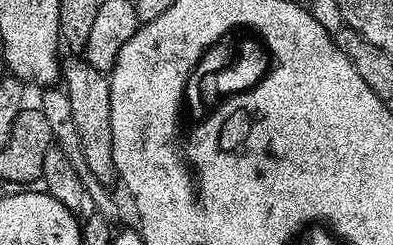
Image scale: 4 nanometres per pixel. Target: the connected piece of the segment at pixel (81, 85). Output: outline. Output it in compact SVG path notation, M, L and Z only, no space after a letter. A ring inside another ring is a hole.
M85 58L64 59L61 64L61 88L67 93L69 105L72 111L73 123L77 128L78 137L81 140L82 153L85 156L89 170L97 176L99 182L110 185L116 175L115 163L113 162L113 130L109 122L109 86L108 77L104 73L93 70Z

